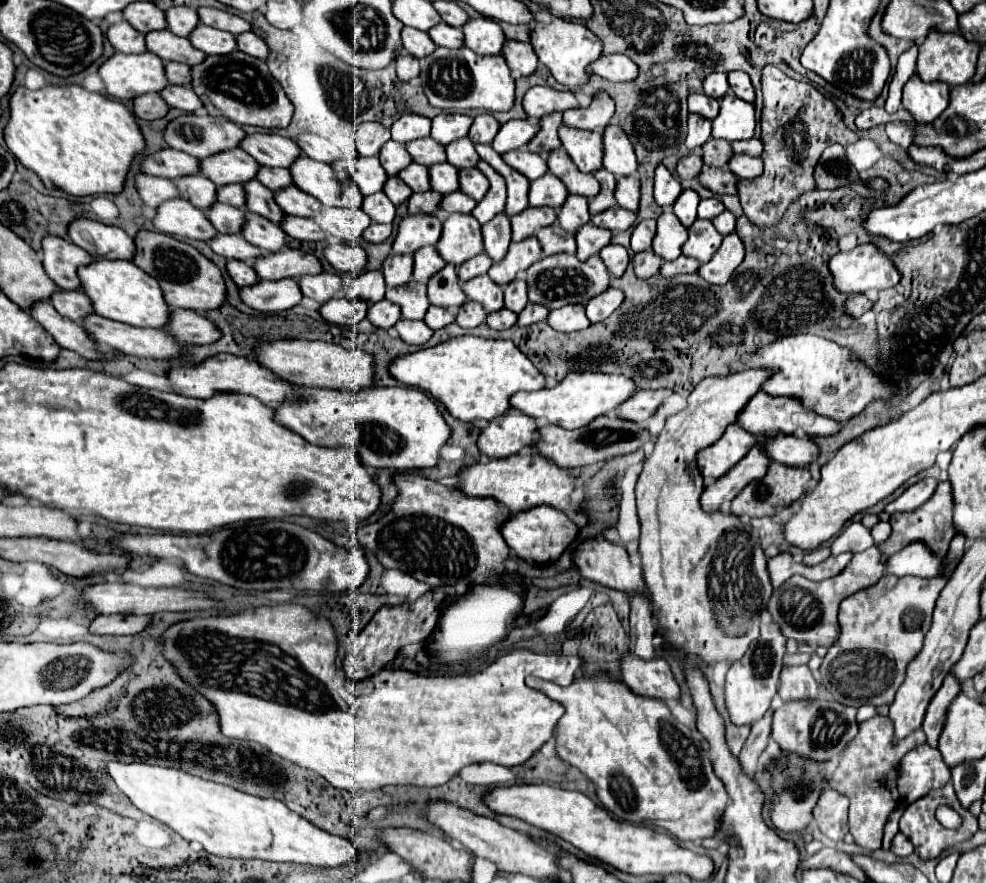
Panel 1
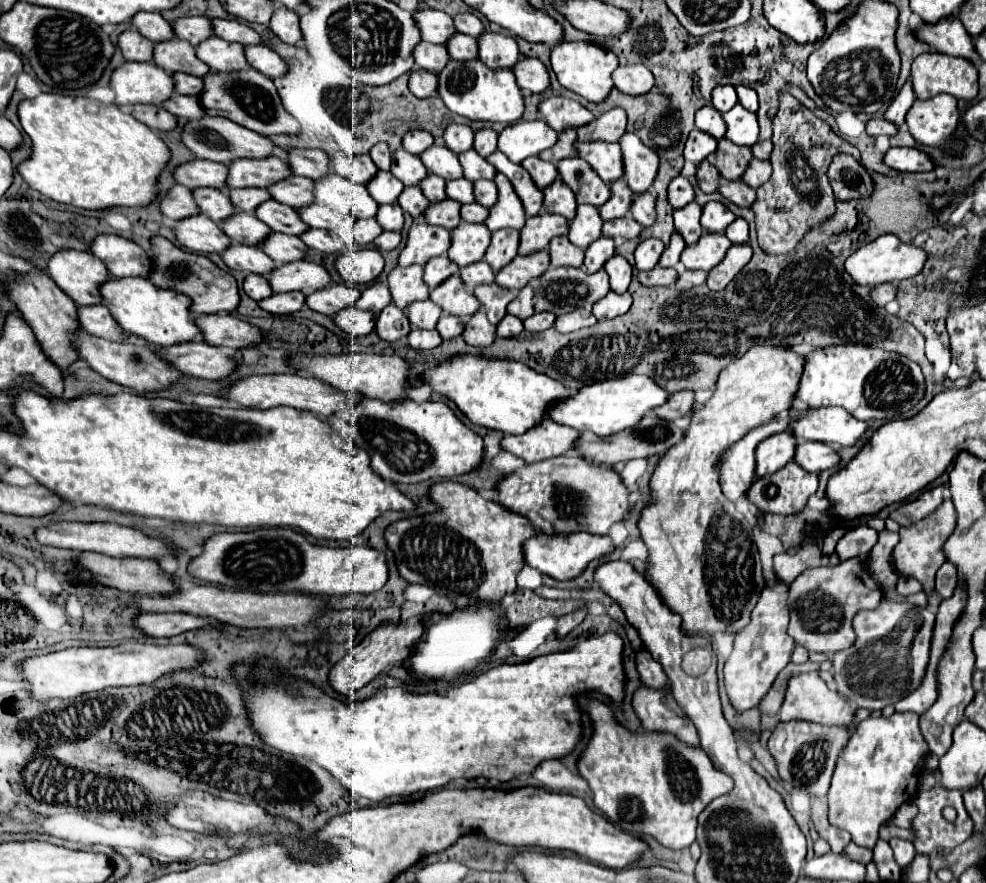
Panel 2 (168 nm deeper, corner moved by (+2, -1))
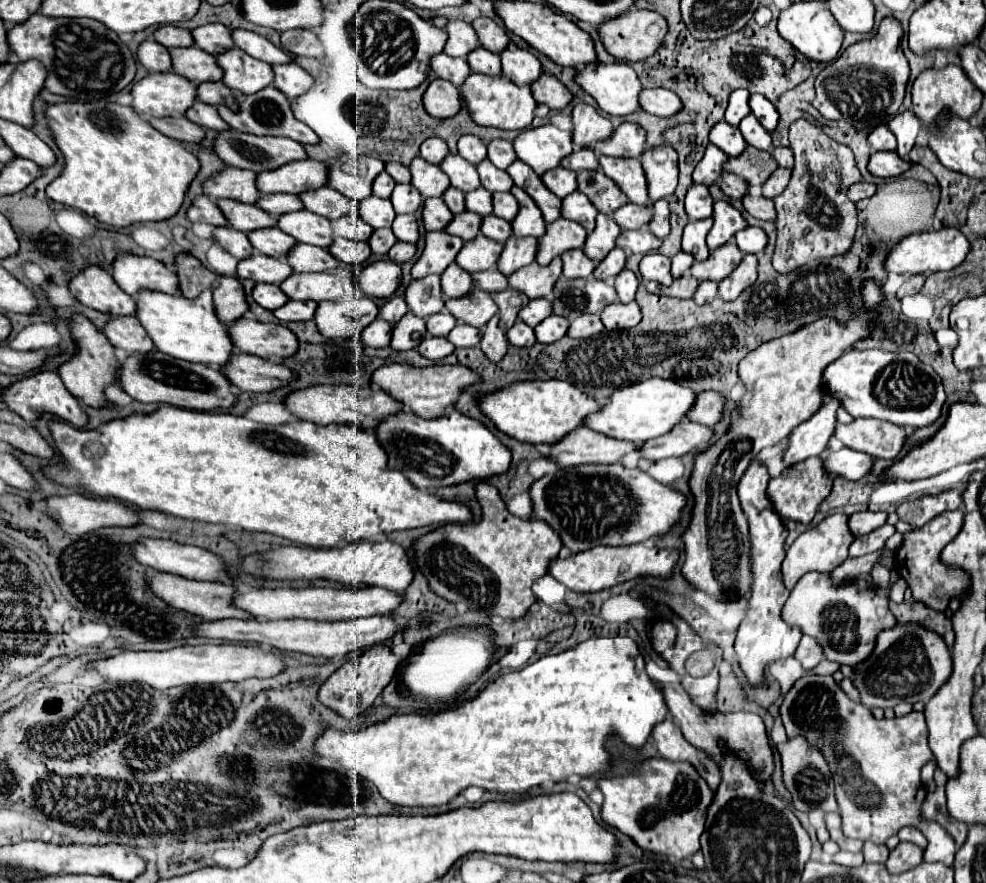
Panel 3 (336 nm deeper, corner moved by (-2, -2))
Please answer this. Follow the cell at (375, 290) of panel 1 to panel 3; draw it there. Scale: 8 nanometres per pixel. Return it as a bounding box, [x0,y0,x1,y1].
[380,296,408,324]

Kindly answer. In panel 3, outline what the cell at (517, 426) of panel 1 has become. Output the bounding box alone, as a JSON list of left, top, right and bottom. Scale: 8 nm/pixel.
[548,428,640,466]

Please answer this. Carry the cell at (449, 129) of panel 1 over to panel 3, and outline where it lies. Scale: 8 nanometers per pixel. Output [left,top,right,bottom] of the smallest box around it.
[458,134,488,166]

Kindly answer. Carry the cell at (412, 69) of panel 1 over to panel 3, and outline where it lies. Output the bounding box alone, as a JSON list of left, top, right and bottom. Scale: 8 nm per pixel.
[424,78,462,120]

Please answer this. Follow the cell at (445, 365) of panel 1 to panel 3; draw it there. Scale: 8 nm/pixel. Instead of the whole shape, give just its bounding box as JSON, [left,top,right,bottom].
[480,380,602,444]

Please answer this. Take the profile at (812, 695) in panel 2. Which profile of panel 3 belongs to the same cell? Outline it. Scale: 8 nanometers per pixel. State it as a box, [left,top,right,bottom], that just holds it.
[780,674,958,866]

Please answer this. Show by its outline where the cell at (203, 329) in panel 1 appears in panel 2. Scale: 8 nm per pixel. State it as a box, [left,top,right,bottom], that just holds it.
[194,315,260,349]

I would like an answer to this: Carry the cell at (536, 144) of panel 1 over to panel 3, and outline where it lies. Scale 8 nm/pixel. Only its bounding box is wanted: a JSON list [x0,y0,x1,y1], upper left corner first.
[562,150,600,172]

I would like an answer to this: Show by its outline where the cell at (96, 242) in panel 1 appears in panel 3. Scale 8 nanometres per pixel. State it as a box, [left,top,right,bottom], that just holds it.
[112,254,178,296]

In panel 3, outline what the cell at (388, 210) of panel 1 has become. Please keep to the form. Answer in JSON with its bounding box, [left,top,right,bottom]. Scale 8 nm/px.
[392,214,420,244]

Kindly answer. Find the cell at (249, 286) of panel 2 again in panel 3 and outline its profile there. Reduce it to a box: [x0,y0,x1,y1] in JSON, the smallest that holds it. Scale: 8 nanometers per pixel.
[252,284,288,310]

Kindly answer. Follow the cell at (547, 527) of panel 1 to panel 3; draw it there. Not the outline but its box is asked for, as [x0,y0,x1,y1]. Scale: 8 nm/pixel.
[550,544,680,592]

